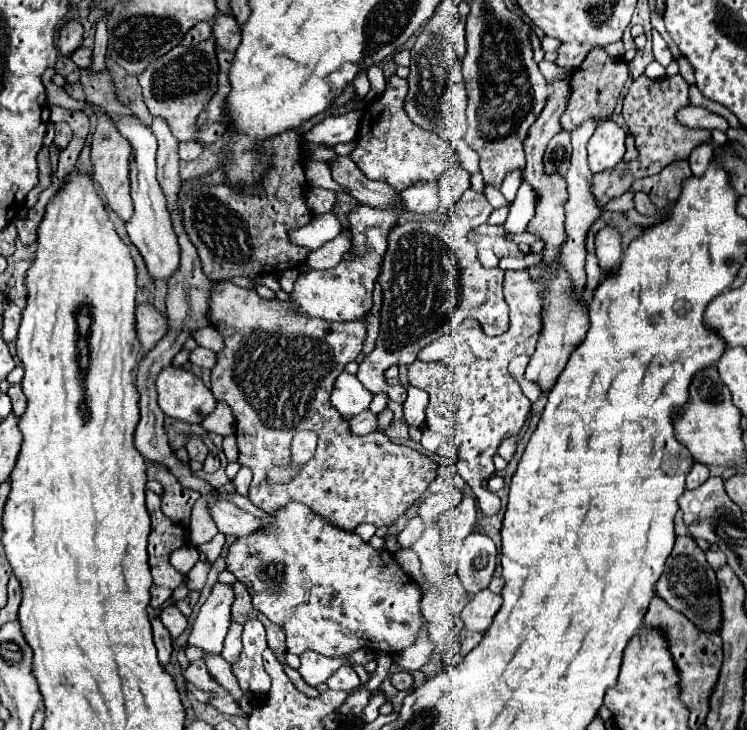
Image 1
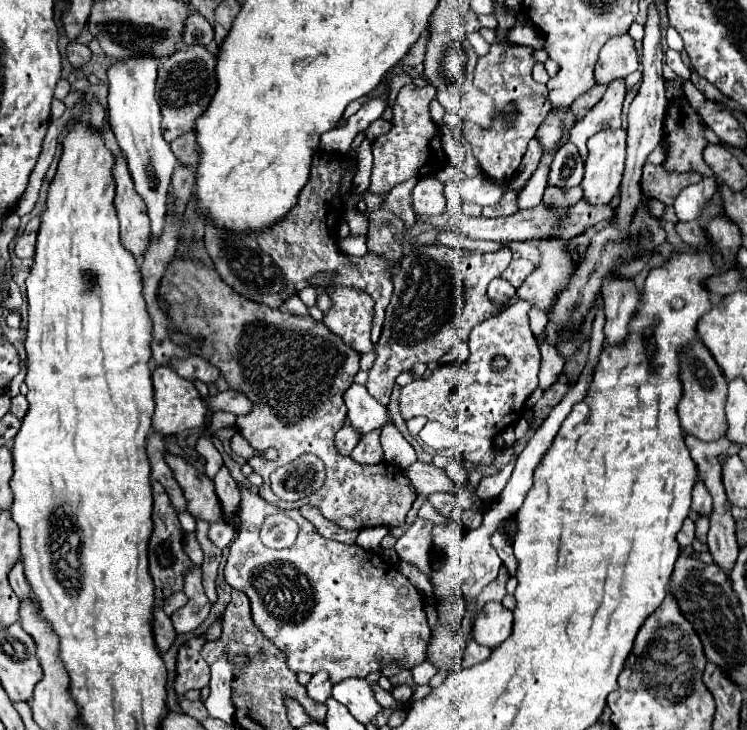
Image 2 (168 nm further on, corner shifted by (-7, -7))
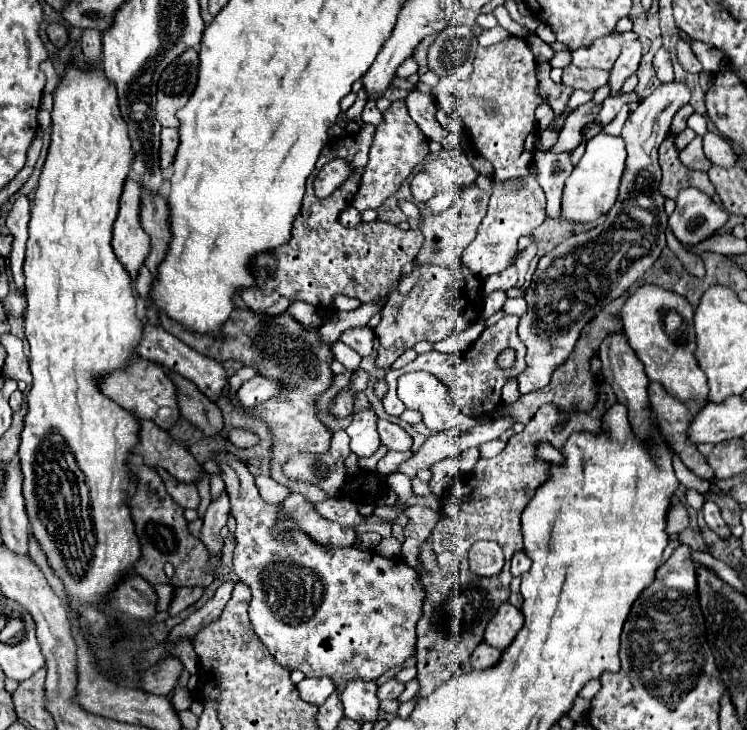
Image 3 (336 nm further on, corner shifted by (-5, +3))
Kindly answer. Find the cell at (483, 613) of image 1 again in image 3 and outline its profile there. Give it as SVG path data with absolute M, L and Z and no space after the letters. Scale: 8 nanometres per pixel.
M502 604L496 610L496 616L492 616L492 620L488 622L488 630L484 630L484 642L498 650L504 650L520 630L522 622L524 618L518 608L514 608L512 604Z

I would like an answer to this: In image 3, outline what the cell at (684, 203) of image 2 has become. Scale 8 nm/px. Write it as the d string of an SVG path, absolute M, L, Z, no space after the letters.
M684 188L676 198L676 208L670 214L668 226L682 244L700 244L712 236L728 220L724 212L710 196L704 196L698 188Z

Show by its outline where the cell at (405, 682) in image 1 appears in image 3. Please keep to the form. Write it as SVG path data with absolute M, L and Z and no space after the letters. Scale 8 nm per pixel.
M396 678L384 682L380 688L378 688L378 698L380 700L386 700L386 698L398 698L400 694L404 692L404 684L398 682Z

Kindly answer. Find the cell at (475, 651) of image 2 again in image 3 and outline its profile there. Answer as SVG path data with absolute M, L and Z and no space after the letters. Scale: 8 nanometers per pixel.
M480 642L476 646L476 650L472 652L472 668L482 670L482 668L490 668L492 664L496 664L500 658L500 650L488 646L486 642Z

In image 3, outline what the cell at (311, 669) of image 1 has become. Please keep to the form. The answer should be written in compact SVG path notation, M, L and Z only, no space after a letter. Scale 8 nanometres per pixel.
M304 678L300 684L296 684L296 688L300 690L300 696L310 702L310 704L324 704L326 698L336 690L336 684L332 684L332 680L326 678Z

